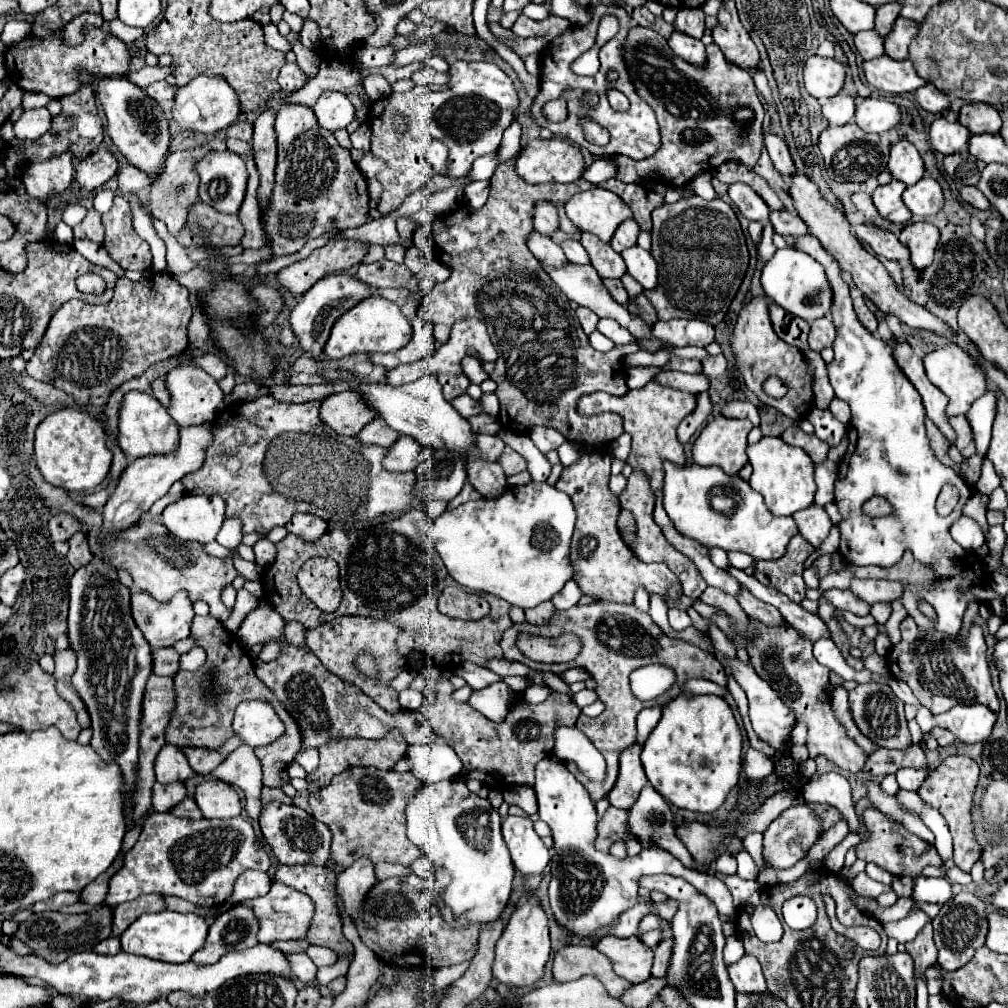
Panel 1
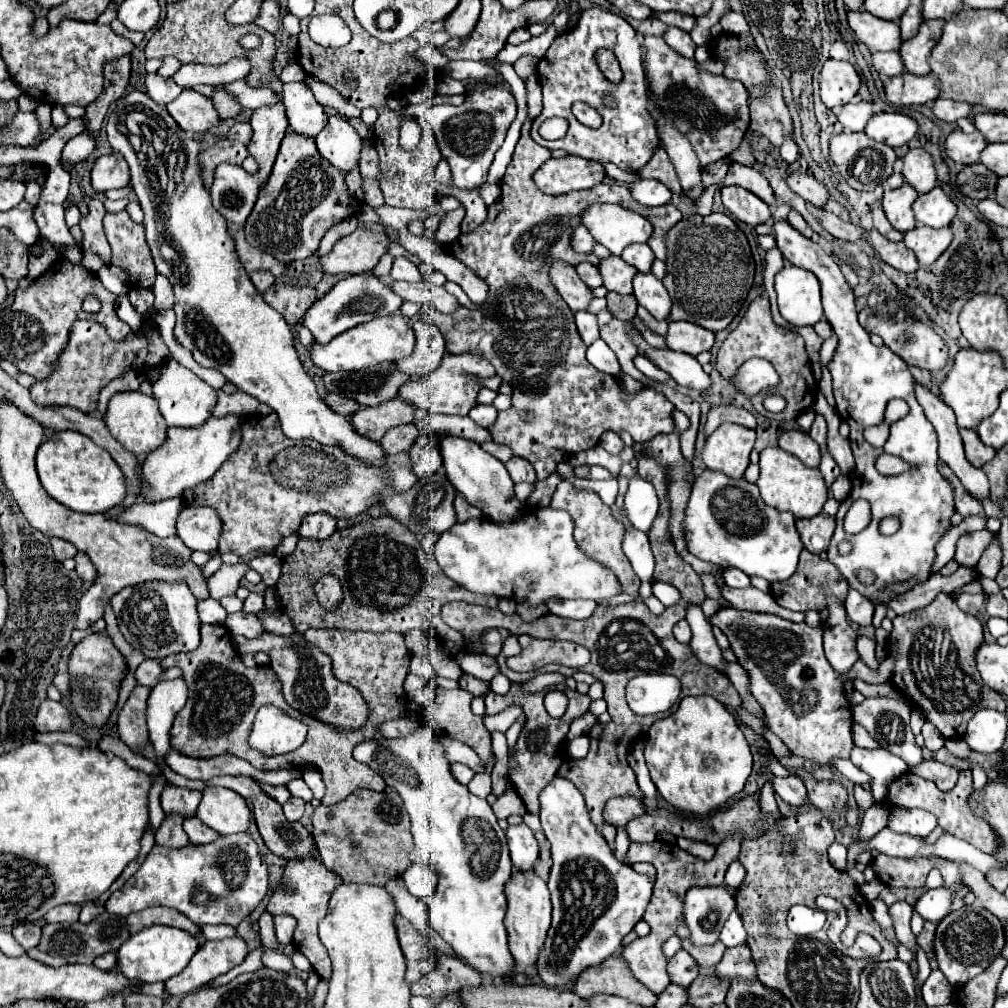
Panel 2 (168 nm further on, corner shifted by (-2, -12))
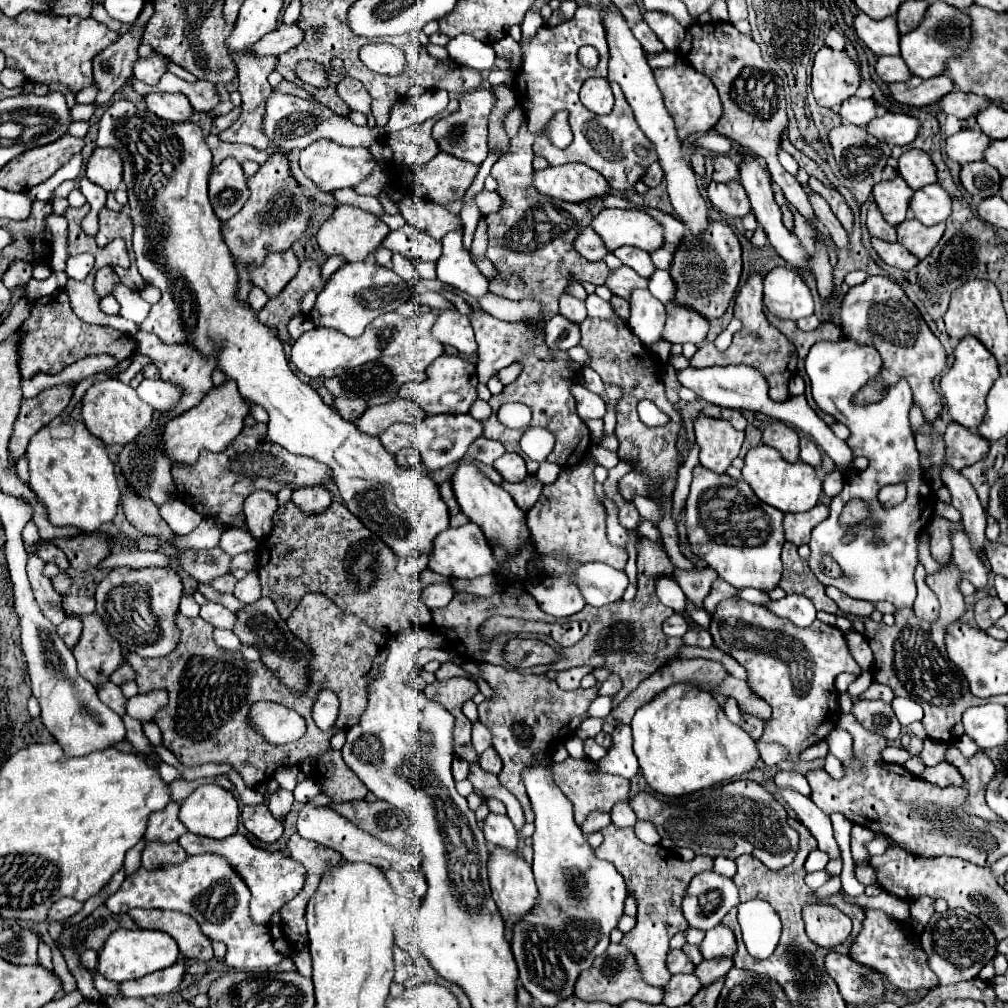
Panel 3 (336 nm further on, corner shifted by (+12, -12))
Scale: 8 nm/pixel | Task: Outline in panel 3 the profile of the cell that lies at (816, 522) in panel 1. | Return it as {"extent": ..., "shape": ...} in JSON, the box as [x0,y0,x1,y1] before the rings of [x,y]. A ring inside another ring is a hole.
{"extent":[783,504,829,546],"shape":[[[817,504],[809,512],[801,514],[785,514],[783,518],[783,530],[785,530],[785,540],[793,542],[795,546],[809,544],[811,530],[823,522],[829,516],[829,508],[823,504]]]}

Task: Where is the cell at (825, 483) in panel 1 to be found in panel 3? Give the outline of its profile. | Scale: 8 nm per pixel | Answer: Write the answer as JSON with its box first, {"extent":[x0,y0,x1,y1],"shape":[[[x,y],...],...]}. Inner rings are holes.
{"extent":[801,436,823,468],"shape":[[[807,436],[801,438],[801,460],[805,464],[813,466],[813,468],[821,468],[821,460],[823,460],[821,452],[819,452],[817,444],[811,438],[807,438]]]}

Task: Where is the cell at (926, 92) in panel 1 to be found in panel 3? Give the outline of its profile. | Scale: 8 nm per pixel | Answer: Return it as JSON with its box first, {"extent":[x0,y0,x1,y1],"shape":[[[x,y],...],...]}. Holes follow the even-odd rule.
{"extent":[937,90,985,120],"shape":[[[951,90],[949,94],[945,94],[937,104],[939,104],[939,108],[941,108],[941,112],[943,114],[953,114],[953,116],[957,116],[959,120],[965,120],[965,118],[969,118],[971,114],[973,114],[973,110],[979,106],[979,104],[983,104],[985,102],[985,98],[977,98],[977,96],[973,96],[973,94],[961,94],[959,90]]]}

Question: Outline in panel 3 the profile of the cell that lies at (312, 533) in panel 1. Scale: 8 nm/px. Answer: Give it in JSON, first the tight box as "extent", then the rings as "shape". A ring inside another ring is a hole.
{"extent":[291,486,331,514],"shape":[[[323,486],[301,488],[291,494],[291,502],[305,514],[321,514],[331,504],[331,494]]]}

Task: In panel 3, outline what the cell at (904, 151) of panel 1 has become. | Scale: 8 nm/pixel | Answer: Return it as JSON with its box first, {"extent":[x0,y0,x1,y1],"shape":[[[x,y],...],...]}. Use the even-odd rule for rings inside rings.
{"extent":[897,148,937,190],"shape":[[[911,148],[901,154],[897,172],[907,182],[907,186],[913,190],[919,190],[927,184],[937,182],[935,166],[933,166],[929,154],[923,150],[917,150],[917,148]]]}

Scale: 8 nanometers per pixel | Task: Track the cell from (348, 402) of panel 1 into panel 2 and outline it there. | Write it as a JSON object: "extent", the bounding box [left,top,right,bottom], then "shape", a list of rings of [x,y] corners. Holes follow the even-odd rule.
{"extent":[351,398,415,440],"shape":[[[393,398],[389,402],[383,402],[375,408],[361,408],[351,416],[351,424],[355,426],[355,430],[361,436],[373,438],[373,440],[381,440],[383,434],[393,428],[393,426],[401,426],[407,422],[415,420],[415,406]]]}

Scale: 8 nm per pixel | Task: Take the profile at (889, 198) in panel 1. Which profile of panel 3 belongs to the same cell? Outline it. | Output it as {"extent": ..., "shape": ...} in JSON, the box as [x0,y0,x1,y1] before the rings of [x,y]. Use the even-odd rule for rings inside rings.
{"extent":[873,176,913,226],"shape":[[[901,176],[873,186],[875,204],[881,210],[885,222],[889,222],[891,226],[899,226],[905,220],[911,196],[913,196],[913,190],[903,182]]]}

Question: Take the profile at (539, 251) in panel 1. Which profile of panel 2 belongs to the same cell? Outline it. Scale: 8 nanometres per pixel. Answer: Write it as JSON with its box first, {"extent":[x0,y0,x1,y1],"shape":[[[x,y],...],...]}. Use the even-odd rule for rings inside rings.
{"extent":[549,262,595,312],"shape":[[[553,262],[549,274],[551,274],[553,286],[559,290],[559,294],[563,296],[563,300],[567,302],[567,306],[573,312],[579,312],[579,310],[585,312],[589,308],[589,304],[595,296],[591,294],[587,284],[579,278],[575,268],[571,268],[569,264],[563,264],[563,262]]]}

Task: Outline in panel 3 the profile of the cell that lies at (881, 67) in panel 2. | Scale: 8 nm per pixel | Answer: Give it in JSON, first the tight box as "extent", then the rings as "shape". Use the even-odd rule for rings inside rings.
{"extent":[875,56,909,82],"shape":[[[879,56],[875,62],[875,72],[883,82],[903,82],[909,78],[909,68],[901,56]]]}

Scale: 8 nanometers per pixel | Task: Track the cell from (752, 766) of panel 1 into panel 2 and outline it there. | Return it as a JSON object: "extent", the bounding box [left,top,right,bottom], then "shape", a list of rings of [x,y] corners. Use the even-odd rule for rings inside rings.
{"extent":[769,774,809,806],"shape":[[[769,774],[769,780],[775,788],[775,792],[791,806],[809,806],[809,796],[805,790],[805,784],[801,782],[801,778],[797,776],[789,776],[789,778],[777,778],[773,774]]]}

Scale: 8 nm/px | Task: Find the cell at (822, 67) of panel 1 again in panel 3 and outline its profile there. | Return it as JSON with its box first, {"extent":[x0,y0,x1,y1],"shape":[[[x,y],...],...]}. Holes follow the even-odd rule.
{"extent":[813,48,861,108],"shape":[[[821,48],[815,54],[813,64],[813,96],[819,106],[835,108],[843,100],[851,98],[859,88],[861,74],[857,64],[845,54],[845,50],[837,52],[831,48]]]}

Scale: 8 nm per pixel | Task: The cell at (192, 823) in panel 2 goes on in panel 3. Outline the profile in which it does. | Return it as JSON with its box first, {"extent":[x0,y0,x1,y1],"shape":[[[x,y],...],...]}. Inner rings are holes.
{"extent":[179,834,305,924],"shape":[[[183,834],[179,838],[179,844],[185,848],[187,854],[203,854],[203,852],[213,852],[213,854],[221,854],[229,860],[229,864],[245,878],[245,884],[251,890],[251,920],[255,924],[269,924],[271,916],[285,904],[289,902],[303,886],[303,878],[305,878],[305,868],[293,860],[289,860],[287,856],[283,856],[281,852],[271,852],[271,850],[261,850],[249,844],[249,840],[243,834],[233,834],[229,838],[223,840],[213,840],[213,838],[205,838],[205,836],[197,836],[197,834]]]}

